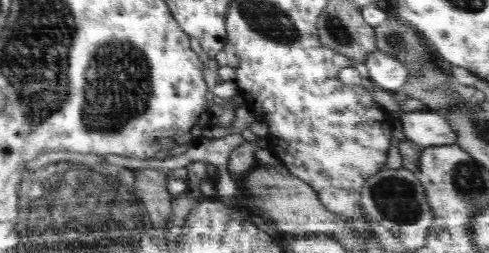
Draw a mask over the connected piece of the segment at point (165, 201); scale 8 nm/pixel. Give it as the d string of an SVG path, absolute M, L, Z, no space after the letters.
M138 168L136 174L136 192L144 202L146 212L154 228L163 229L170 218L172 209L171 194L166 189L167 173L150 168Z

